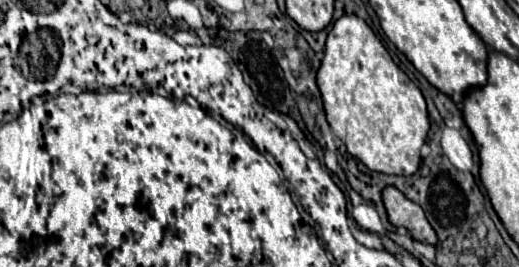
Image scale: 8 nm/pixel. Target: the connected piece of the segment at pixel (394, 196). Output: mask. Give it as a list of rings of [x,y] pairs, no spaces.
[[[389,185],[383,189],[383,203],[389,223],[393,223],[395,227],[405,227],[415,239],[423,243],[437,243],[437,235],[423,215],[423,209],[417,203],[409,201],[397,187]]]

